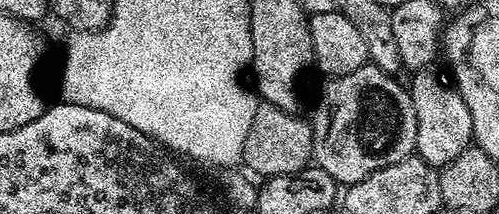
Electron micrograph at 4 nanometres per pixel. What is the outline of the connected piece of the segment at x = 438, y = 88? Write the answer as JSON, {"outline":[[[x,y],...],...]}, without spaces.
{"outline":[[[422,69],[412,76],[413,87],[412,97],[415,105],[415,121],[417,122],[417,146],[416,154],[420,155],[423,161],[430,163],[432,167],[443,168],[450,163],[459,153],[463,153],[474,142],[473,122],[471,113],[474,108],[461,96],[456,86],[445,87],[445,83],[437,75],[432,75],[432,70]]]}

